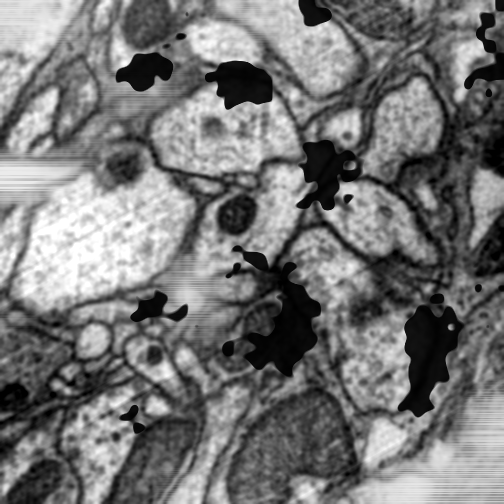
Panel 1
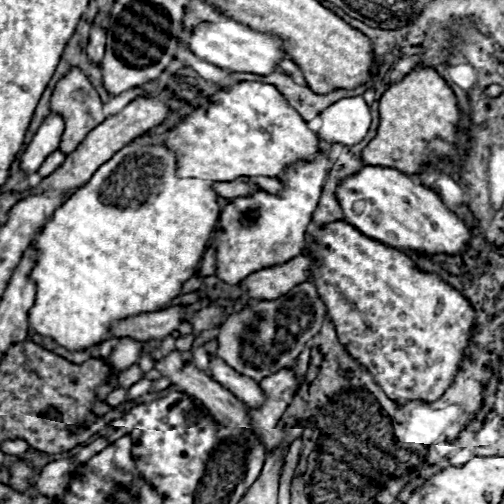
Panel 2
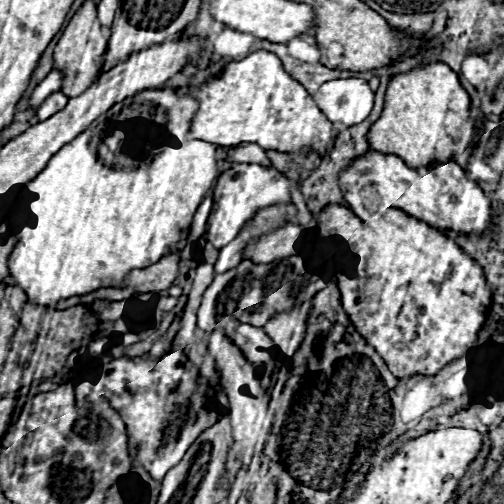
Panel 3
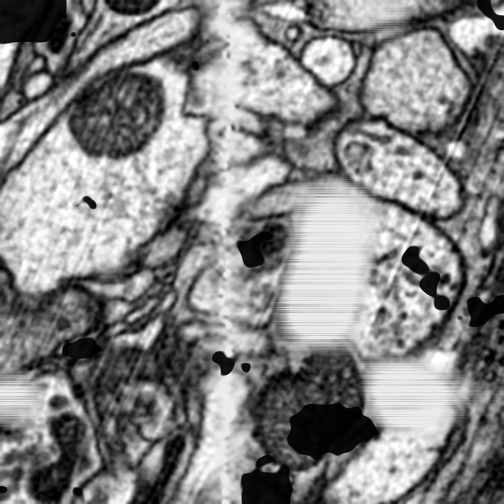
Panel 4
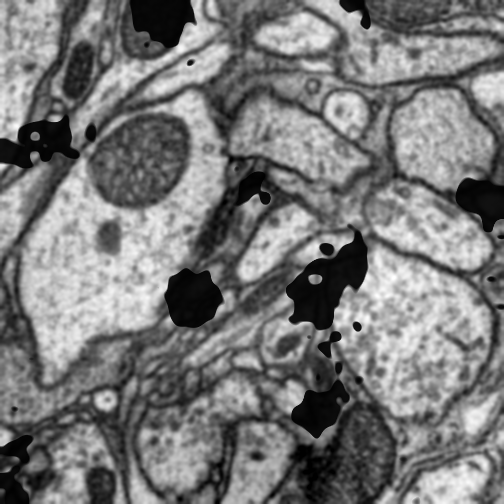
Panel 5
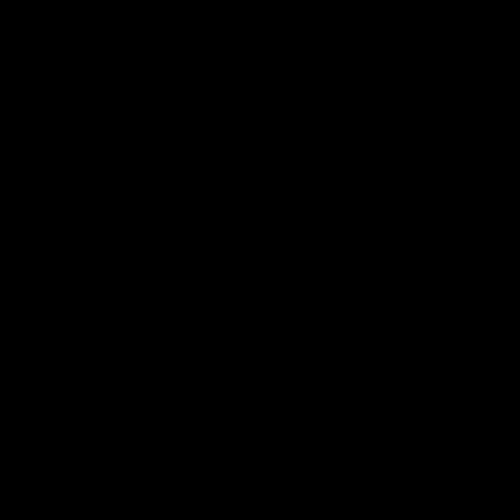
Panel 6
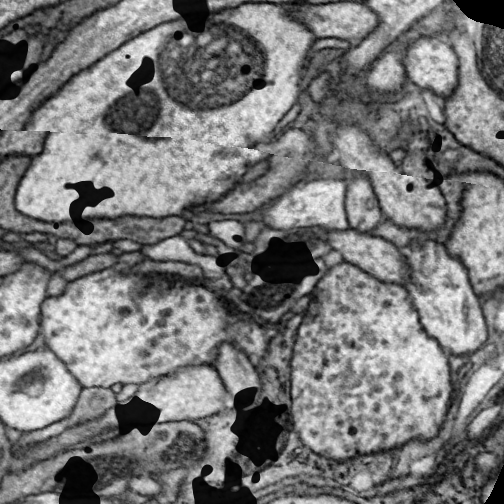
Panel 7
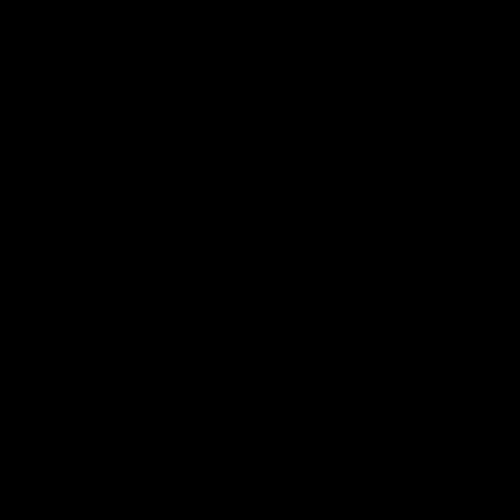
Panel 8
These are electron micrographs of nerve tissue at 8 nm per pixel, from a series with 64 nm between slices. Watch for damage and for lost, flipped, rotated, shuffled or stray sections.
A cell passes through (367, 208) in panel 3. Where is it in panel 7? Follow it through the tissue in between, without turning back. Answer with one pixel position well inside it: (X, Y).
(451, 314)

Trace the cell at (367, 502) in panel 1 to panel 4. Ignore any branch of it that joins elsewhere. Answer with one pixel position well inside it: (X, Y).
(410, 446)

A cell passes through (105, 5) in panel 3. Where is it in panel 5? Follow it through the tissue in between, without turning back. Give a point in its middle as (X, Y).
(106, 55)

